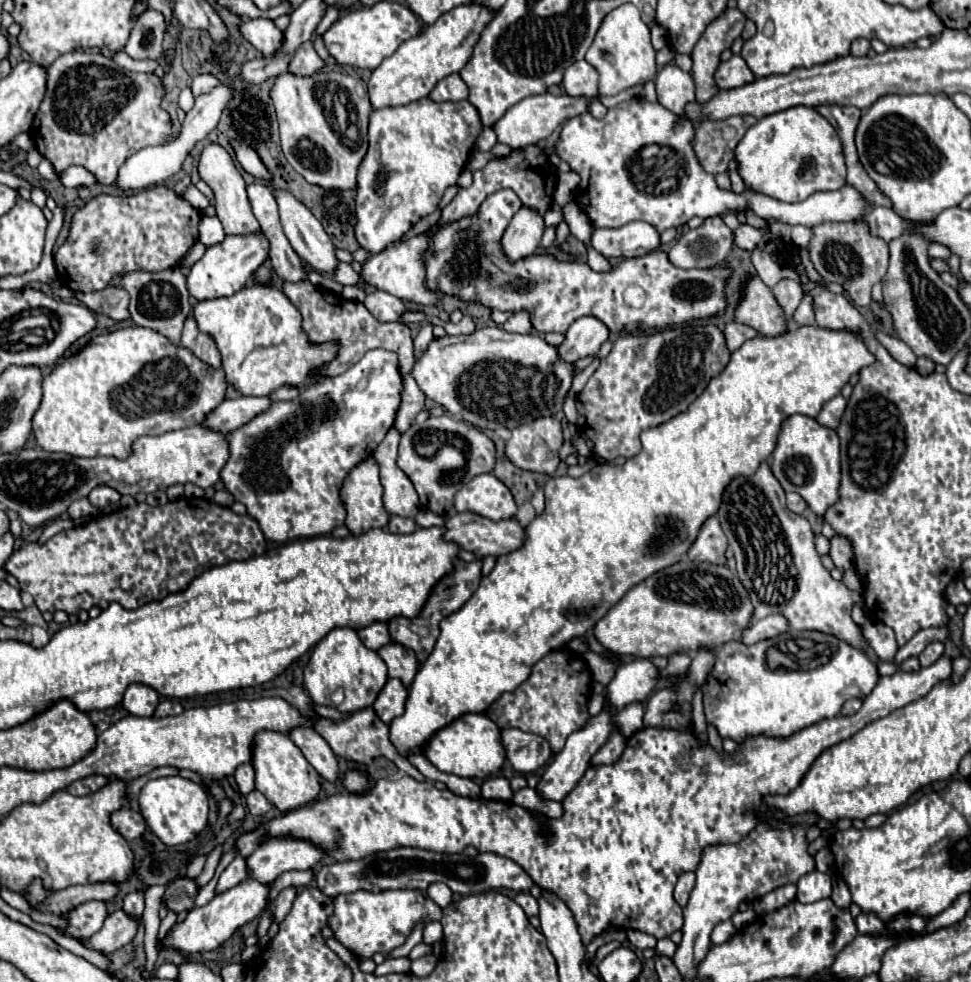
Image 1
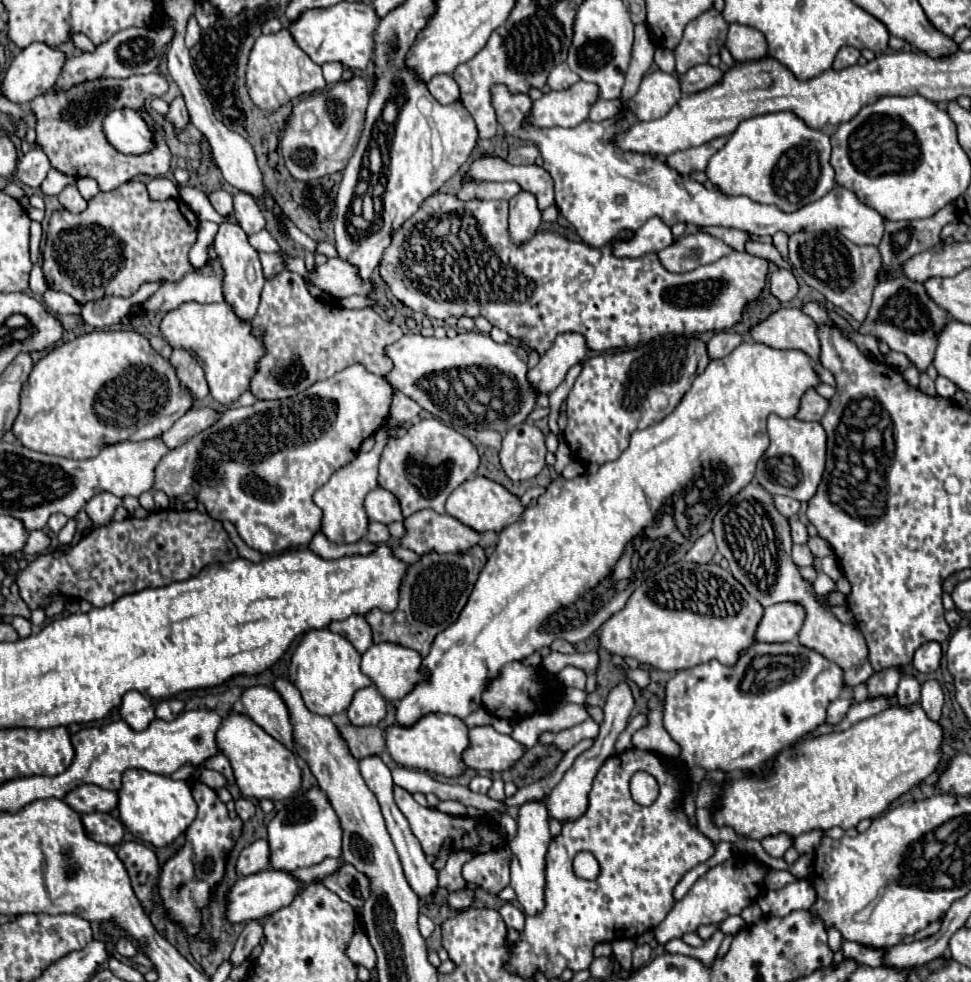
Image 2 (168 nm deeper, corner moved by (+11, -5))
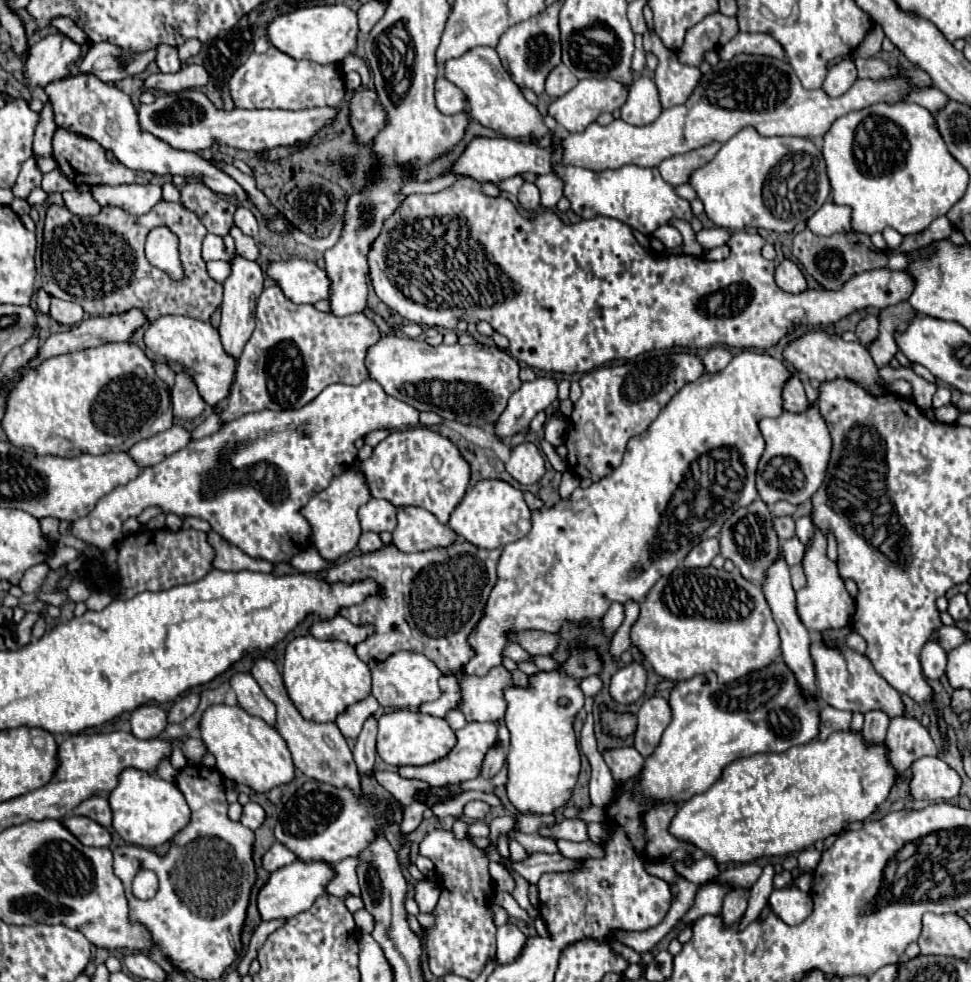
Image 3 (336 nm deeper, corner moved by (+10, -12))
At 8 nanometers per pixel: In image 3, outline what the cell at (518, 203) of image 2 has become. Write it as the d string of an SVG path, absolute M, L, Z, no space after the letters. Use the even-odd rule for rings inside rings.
M523 183L517 197L519 197L519 203L525 211L537 211L539 209L539 189L533 183Z

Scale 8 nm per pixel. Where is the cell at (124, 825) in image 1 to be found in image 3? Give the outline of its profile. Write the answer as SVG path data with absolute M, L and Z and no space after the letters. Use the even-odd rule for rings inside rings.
M67 817L63 819L65 827L87 847L109 847L111 845L111 833L95 823L93 819L87 819L87 817Z

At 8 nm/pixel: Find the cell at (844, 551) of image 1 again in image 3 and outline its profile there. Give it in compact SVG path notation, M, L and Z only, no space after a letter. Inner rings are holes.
M815 529L815 539L809 551L805 551L803 569L807 575L807 587L795 593L797 599L797 615L809 633L823 633L829 629L841 629L851 623L851 615L855 613L855 599L845 591L843 579L837 573L837 565L827 557L827 539L823 533Z

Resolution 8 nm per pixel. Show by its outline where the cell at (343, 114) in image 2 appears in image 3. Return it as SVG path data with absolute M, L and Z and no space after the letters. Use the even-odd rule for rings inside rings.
M357 89L349 99L349 125L359 145L373 141L377 131L385 123L385 113L377 101L377 93L369 89Z

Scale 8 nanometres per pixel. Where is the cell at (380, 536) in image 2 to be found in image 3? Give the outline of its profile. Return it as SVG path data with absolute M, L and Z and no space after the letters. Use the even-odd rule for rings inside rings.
M363 531L361 539L359 539L359 549L361 549L363 553L371 553L371 551L379 551L379 549L383 549L383 541L381 541L379 533Z

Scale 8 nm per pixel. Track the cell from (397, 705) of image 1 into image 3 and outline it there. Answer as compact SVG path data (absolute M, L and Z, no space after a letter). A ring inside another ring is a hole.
M369 695L367 699L347 707L347 711L343 711L343 715L339 715L339 719L335 723L337 723L337 727L341 729L341 733L345 737L353 737L355 739L355 737L359 737L359 733L363 729L363 723L369 717L373 717L377 713L377 709L379 709L377 699Z

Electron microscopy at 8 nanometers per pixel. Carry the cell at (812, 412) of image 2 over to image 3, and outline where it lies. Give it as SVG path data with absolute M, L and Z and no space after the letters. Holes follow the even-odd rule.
M793 375L793 377L787 381L785 389L783 389L783 407L785 407L785 411L789 411L789 413L805 413L805 411L811 407L809 399L805 397L803 383L799 381L797 375Z

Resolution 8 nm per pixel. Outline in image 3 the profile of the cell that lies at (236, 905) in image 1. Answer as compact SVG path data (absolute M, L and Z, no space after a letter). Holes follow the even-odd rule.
M293 861L291 865L285 865L277 871L271 873L269 881L259 889L257 893L257 909L263 921L271 919L289 919L295 917L311 907L311 903L325 893L323 887L329 883L333 871L329 863L303 863L303 861Z

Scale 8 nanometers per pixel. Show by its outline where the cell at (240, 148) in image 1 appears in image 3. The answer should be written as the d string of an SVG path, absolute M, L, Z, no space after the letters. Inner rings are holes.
M159 45L155 61L157 61L157 67L161 69L161 73L177 73L183 67L177 49L171 45Z

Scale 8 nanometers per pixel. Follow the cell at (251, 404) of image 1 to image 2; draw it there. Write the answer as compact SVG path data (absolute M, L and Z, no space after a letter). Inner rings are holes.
M200 408L200 410L188 410L182 418L176 420L176 424L166 430L160 438L162 442L172 450L176 446L182 446L186 440L190 440L192 436L200 434L202 430L206 430L208 426L212 426L216 420L220 418L220 414L212 408Z

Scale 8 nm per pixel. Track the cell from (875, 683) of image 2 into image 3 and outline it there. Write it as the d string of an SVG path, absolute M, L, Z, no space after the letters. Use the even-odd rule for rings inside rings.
M881 709L867 711L865 713L865 725L863 725L863 737L869 741L875 741L875 743L885 741L889 723L891 723L891 717L885 711L881 711Z

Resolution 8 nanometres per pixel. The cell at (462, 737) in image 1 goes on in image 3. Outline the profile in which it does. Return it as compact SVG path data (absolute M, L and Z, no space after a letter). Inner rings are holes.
M393 711L379 717L379 733L377 733L377 753L379 757L393 767L413 765L423 767L443 759L457 743L455 731L449 727L445 719L413 713L413 711Z

